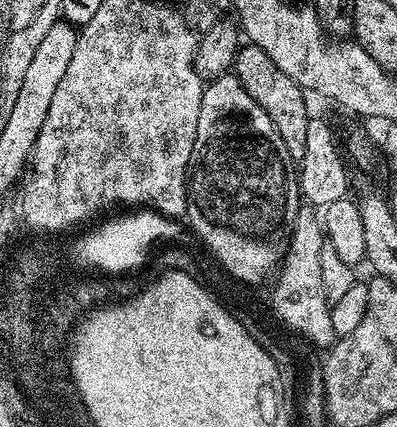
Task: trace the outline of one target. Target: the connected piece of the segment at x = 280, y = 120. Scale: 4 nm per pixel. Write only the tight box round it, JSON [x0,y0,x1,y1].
[234,45,310,161]

